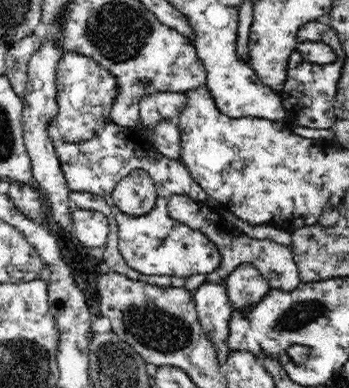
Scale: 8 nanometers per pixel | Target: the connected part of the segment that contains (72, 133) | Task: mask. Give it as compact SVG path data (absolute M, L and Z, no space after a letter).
M64 52L58 61L55 81L58 97L58 114L53 120L55 134L74 144L98 136L111 122L110 112L119 87L116 77L108 69L102 68L94 58L77 52Z

